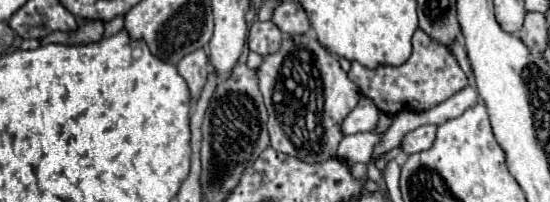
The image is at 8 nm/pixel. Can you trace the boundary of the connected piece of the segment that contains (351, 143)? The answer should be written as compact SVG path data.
M373 133L345 135L343 141L339 143L337 157L345 159L347 163L357 163L357 161L369 163L373 147L375 147L375 135Z

